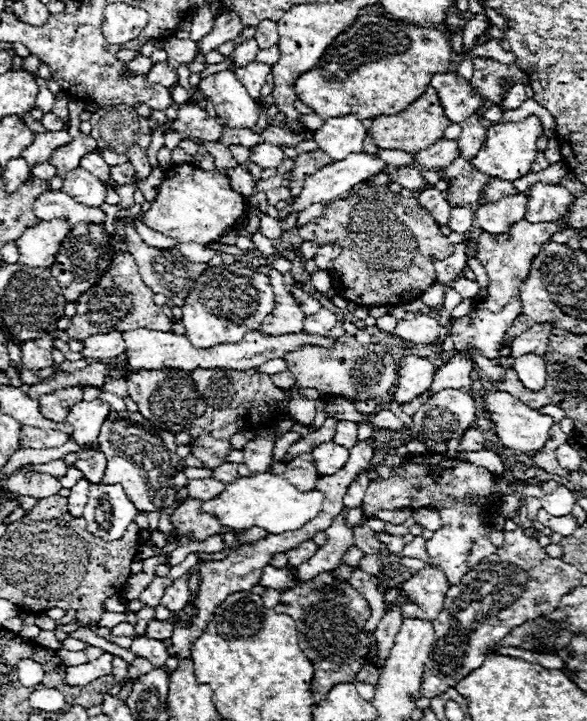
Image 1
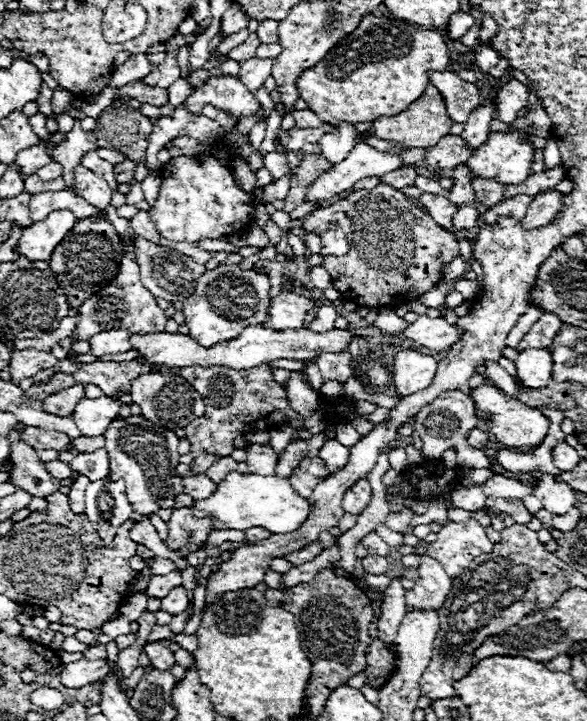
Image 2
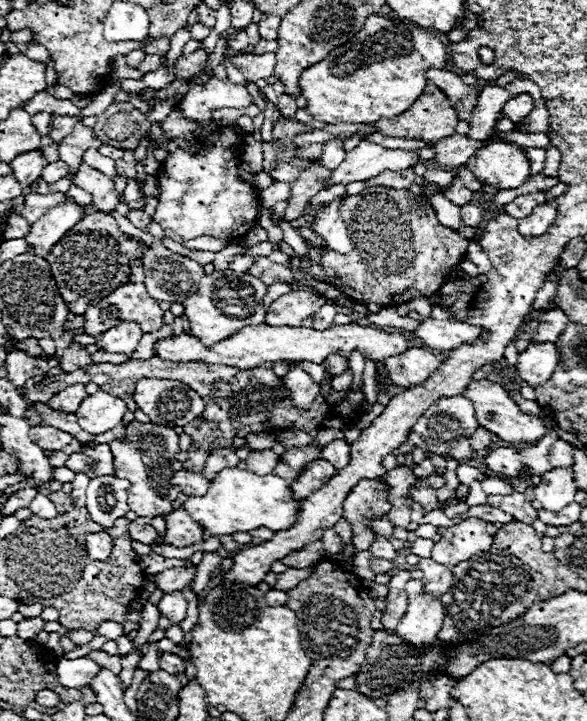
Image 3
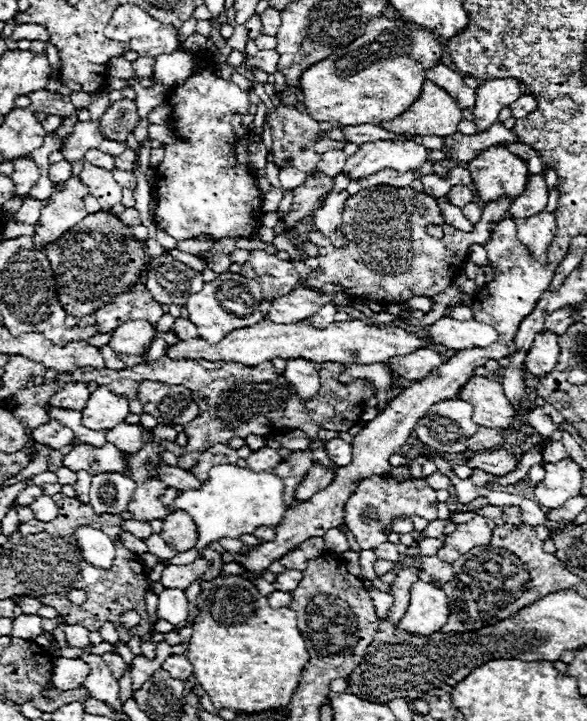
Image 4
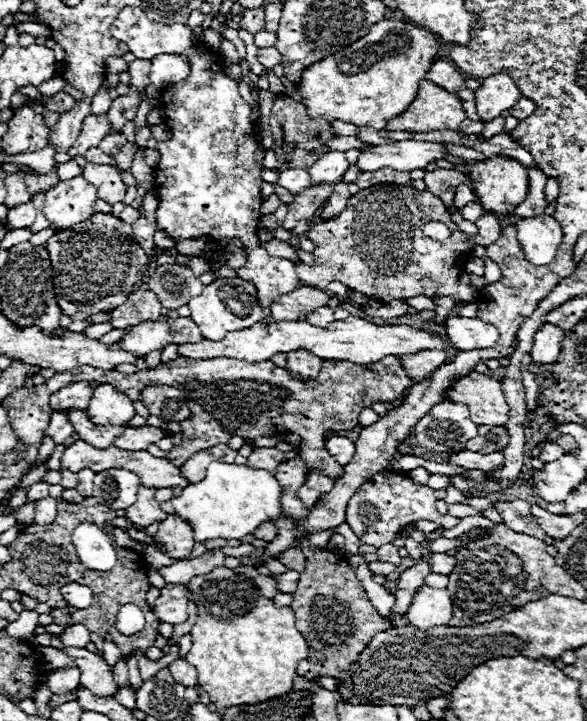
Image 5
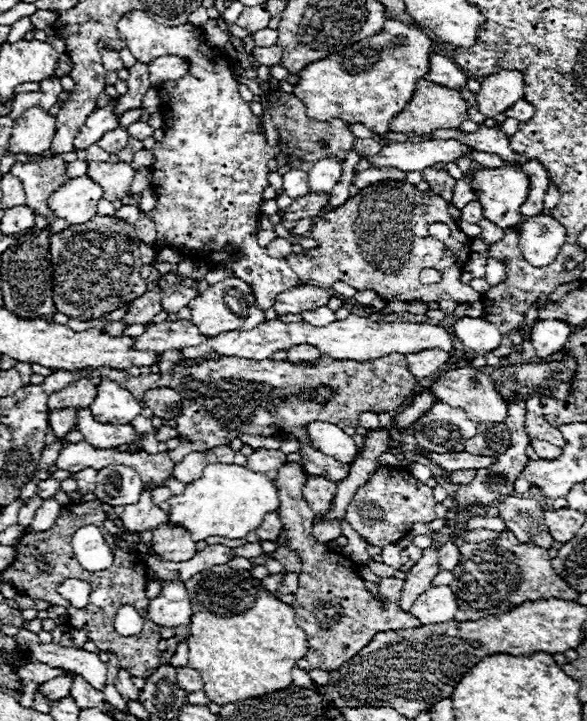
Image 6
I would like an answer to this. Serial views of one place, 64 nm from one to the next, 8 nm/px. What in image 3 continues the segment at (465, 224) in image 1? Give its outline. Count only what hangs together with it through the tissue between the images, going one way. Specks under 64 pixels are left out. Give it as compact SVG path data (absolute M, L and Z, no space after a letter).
M464 204L462 212L460 212L460 218L464 220L466 226L478 226L480 220L482 220L482 210L474 204Z

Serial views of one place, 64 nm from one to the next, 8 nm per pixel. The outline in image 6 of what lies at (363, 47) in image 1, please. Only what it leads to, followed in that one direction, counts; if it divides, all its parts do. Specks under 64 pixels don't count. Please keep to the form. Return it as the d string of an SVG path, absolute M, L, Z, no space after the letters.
M386 20L380 34L364 38L324 60L310 62L298 74L294 94L306 104L306 114L314 120L328 122L340 118L352 124L364 124L376 134L386 134L390 120L410 102L416 80L428 72L430 52L432 40L420 28Z

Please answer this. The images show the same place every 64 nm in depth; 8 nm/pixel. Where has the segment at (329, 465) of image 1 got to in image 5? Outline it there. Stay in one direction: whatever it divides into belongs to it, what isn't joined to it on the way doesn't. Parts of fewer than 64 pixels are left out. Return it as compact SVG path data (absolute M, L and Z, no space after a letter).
M334 430L328 432L328 438L324 440L324 448L326 448L328 454L332 454L334 460L340 462L342 466L346 466L346 464L352 460L354 452L356 452L354 442L352 442L350 438L346 438L346 436L338 436Z

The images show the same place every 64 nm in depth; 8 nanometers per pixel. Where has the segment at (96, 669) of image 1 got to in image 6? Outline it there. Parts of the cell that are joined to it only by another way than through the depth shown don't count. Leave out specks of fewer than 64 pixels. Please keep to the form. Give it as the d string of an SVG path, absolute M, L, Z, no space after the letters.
M64 676L64 678L52 678L48 682L42 682L40 684L40 692L46 696L46 700L52 704L64 696L68 696L70 692L70 686L72 686L72 676Z

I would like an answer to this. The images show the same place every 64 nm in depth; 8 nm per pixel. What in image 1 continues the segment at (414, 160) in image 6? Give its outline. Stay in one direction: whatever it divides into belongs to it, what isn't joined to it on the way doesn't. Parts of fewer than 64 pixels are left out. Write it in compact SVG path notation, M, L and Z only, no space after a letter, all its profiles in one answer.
M364 150L354 152L352 156L348 156L340 162L332 162L306 180L304 190L302 190L300 198L290 206L290 212L296 212L296 210L302 212L304 208L308 208L310 204L316 204L316 202L330 204L334 198L344 196L356 184L364 182L366 178L370 178L374 174L384 172L386 168L388 168L388 164L380 156L368 154Z

